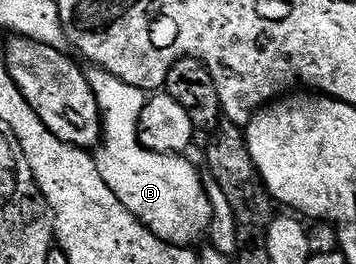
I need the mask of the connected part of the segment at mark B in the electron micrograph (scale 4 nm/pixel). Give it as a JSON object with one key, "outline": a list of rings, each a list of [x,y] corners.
{"outline":[[[93,68],[88,75],[101,109],[102,139],[95,157],[107,188],[115,192],[123,208],[135,215],[160,242],[192,247],[192,242],[208,235],[209,226],[213,223],[202,175],[197,175],[188,157],[156,154],[143,148],[137,125],[145,107],[146,91],[111,76],[106,70]]]}

